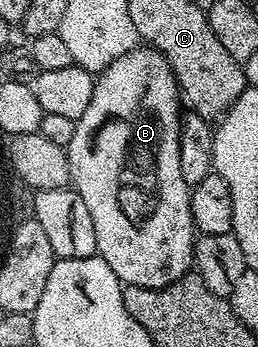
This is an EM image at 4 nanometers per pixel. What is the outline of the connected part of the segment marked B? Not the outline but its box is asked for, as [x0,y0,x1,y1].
[67,46,197,288]

